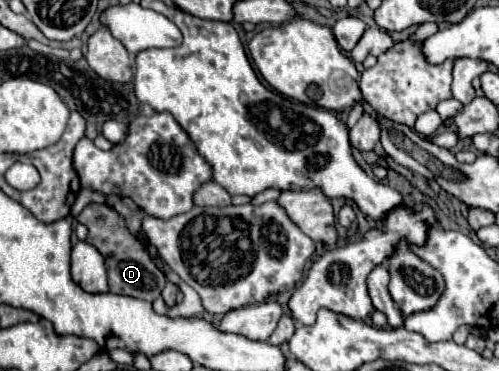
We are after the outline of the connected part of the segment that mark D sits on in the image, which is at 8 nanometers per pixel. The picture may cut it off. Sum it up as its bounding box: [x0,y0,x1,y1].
[77,203,167,301]

